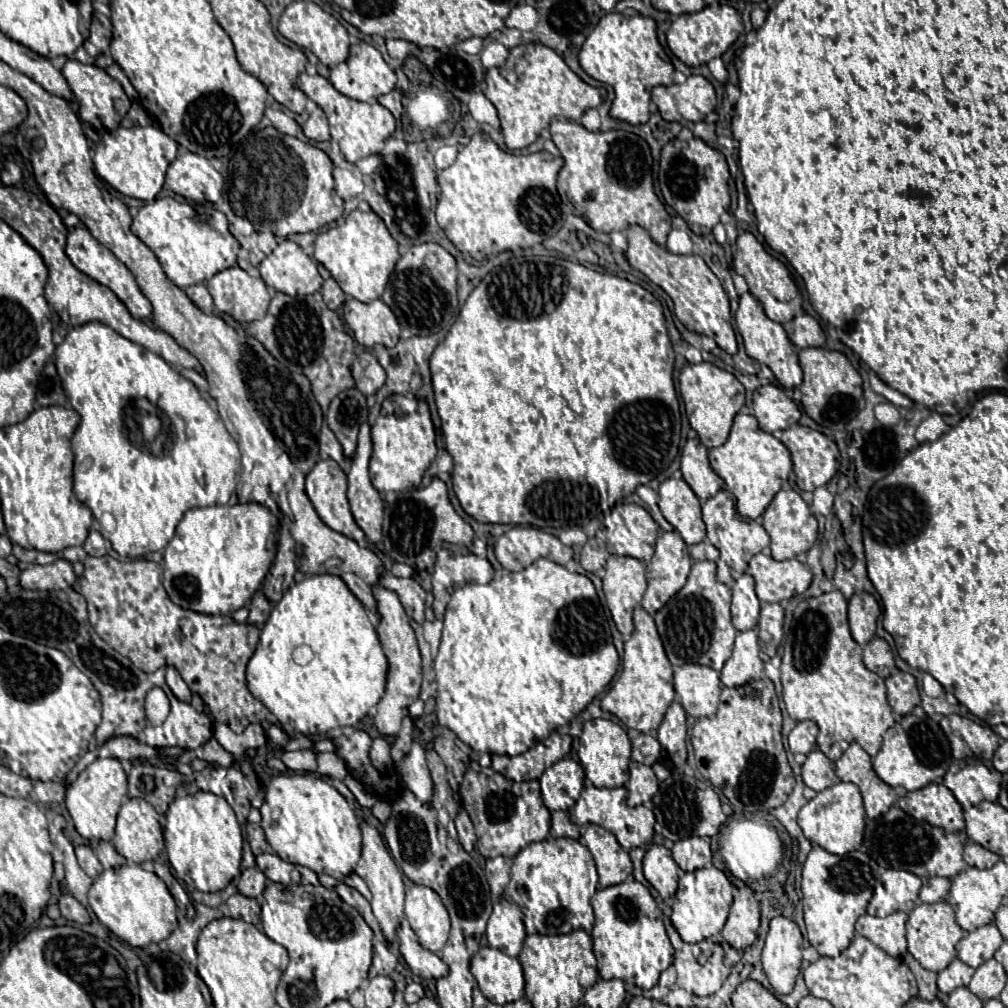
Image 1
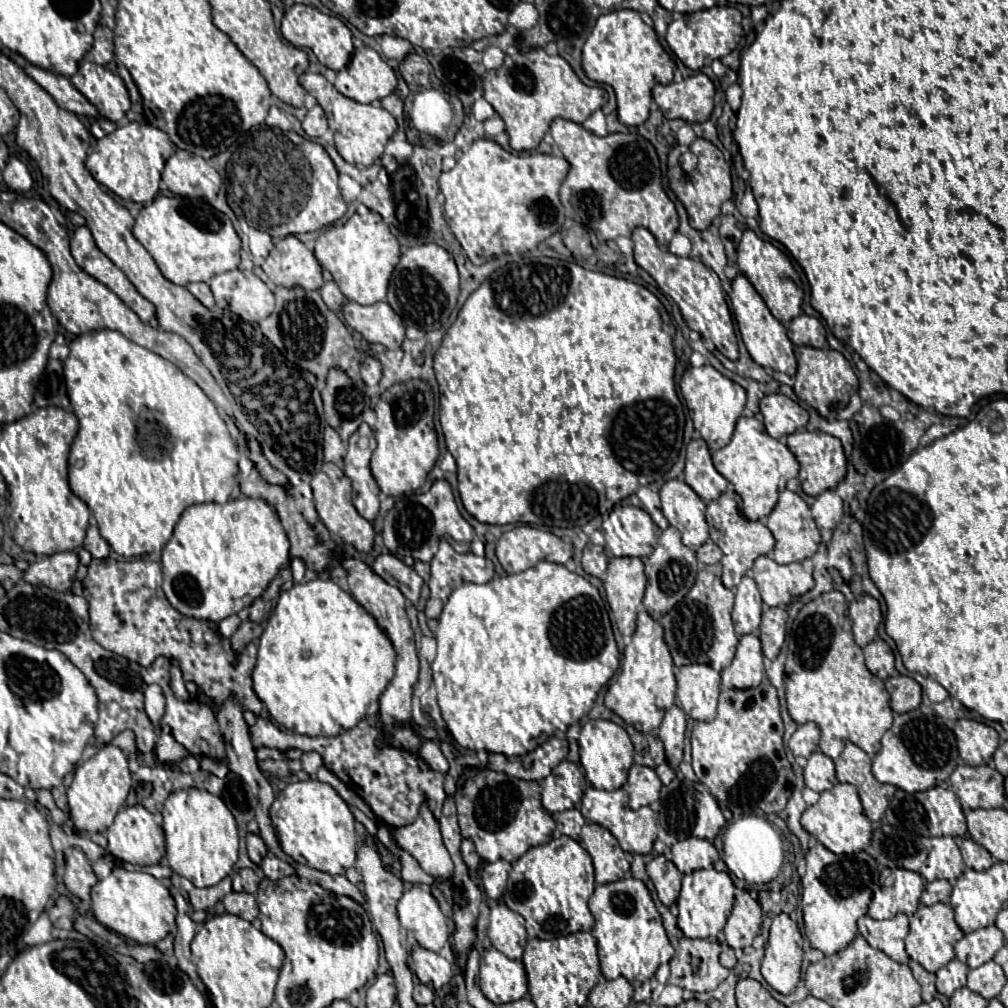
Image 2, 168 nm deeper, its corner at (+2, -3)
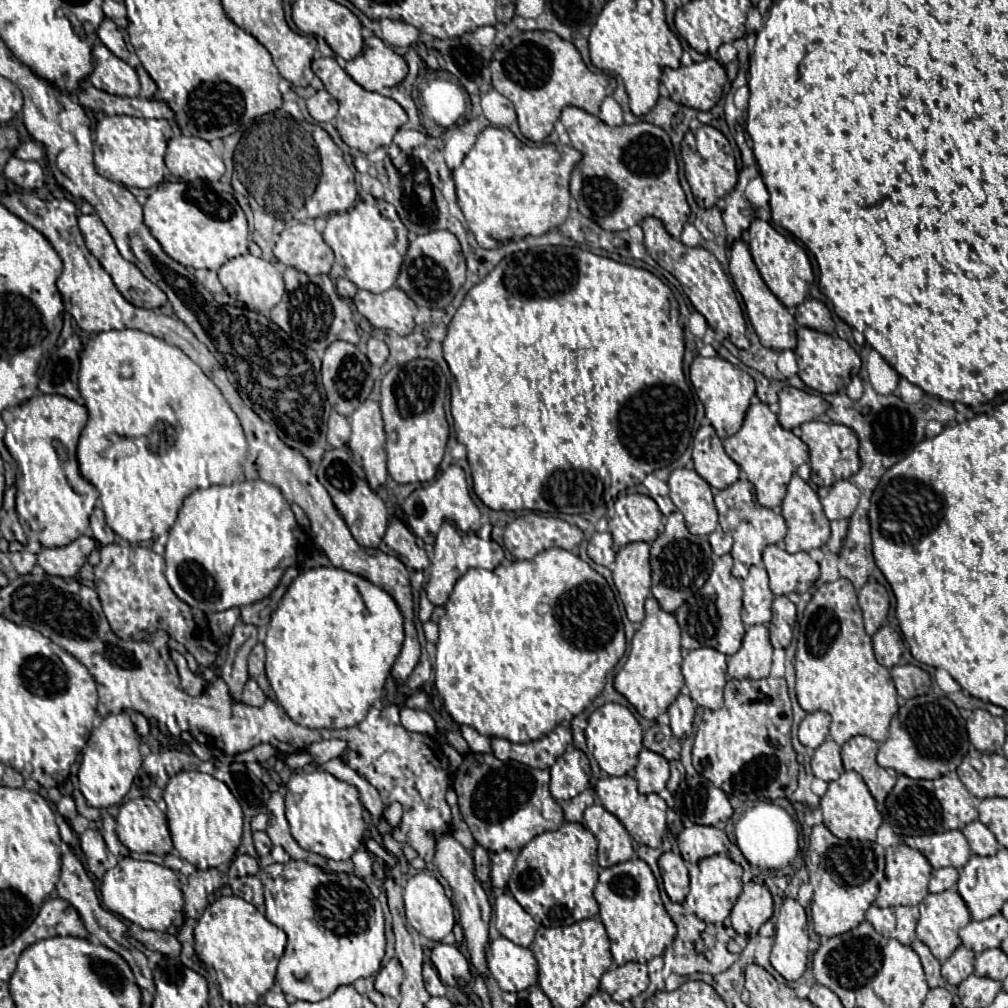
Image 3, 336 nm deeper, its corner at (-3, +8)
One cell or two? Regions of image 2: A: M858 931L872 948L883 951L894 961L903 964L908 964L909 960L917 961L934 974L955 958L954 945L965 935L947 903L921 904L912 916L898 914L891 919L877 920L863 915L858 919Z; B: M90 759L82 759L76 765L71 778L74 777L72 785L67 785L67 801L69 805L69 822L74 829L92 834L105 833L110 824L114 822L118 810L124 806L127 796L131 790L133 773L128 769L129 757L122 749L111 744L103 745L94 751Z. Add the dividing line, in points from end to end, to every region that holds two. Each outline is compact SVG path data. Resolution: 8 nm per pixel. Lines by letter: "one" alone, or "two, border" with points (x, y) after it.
A: two, border (909, 916), (908, 932), (904, 940), (904, 949), (909, 959)
B: one

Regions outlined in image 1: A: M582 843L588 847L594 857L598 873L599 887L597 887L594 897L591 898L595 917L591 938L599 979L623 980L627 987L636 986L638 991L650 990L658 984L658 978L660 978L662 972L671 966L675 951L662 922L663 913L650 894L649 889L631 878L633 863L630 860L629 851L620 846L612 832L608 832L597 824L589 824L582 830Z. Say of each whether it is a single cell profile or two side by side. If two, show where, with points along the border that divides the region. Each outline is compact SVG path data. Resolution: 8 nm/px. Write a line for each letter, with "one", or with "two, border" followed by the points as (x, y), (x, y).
A: two, border (630, 878), (613, 885), (599, 887)

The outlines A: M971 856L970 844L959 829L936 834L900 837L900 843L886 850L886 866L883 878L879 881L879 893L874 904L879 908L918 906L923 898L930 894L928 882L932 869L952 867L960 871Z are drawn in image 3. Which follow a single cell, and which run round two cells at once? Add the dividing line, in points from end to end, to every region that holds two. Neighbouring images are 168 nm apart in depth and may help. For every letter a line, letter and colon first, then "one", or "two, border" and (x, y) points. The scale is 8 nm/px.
A: two, border (900, 843), (905, 843), (916, 849), (932, 868)

